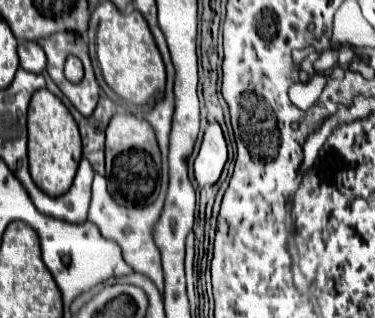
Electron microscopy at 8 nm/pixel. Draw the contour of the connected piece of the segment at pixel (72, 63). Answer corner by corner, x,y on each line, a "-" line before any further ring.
68,56
66,58
66,68
64,68
64,76
70,80
70,82
80,82
82,76
84,76
84,70
82,70
82,64
76,56

